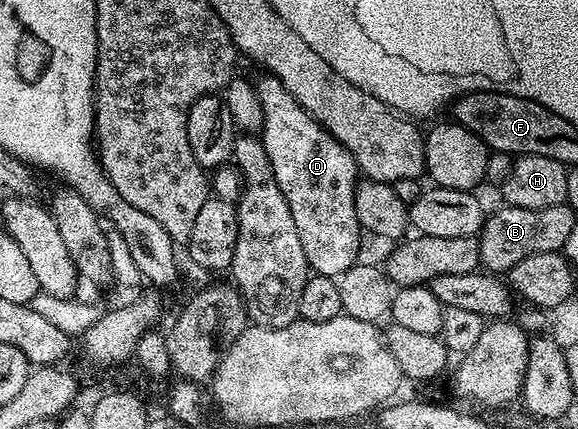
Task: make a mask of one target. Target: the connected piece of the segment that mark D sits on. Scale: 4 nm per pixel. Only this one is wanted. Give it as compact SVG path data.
M267 75L266 80L257 81L258 97L264 106L264 126L260 139L272 162L276 182L292 210L292 220L296 222L296 232L300 234L300 246L304 246L304 258L310 264L311 273L320 276L343 276L352 265L359 263L358 247L362 244L364 229L356 218L354 189L360 183L360 173L352 154L328 130L324 130L311 116L284 90L276 77Z

